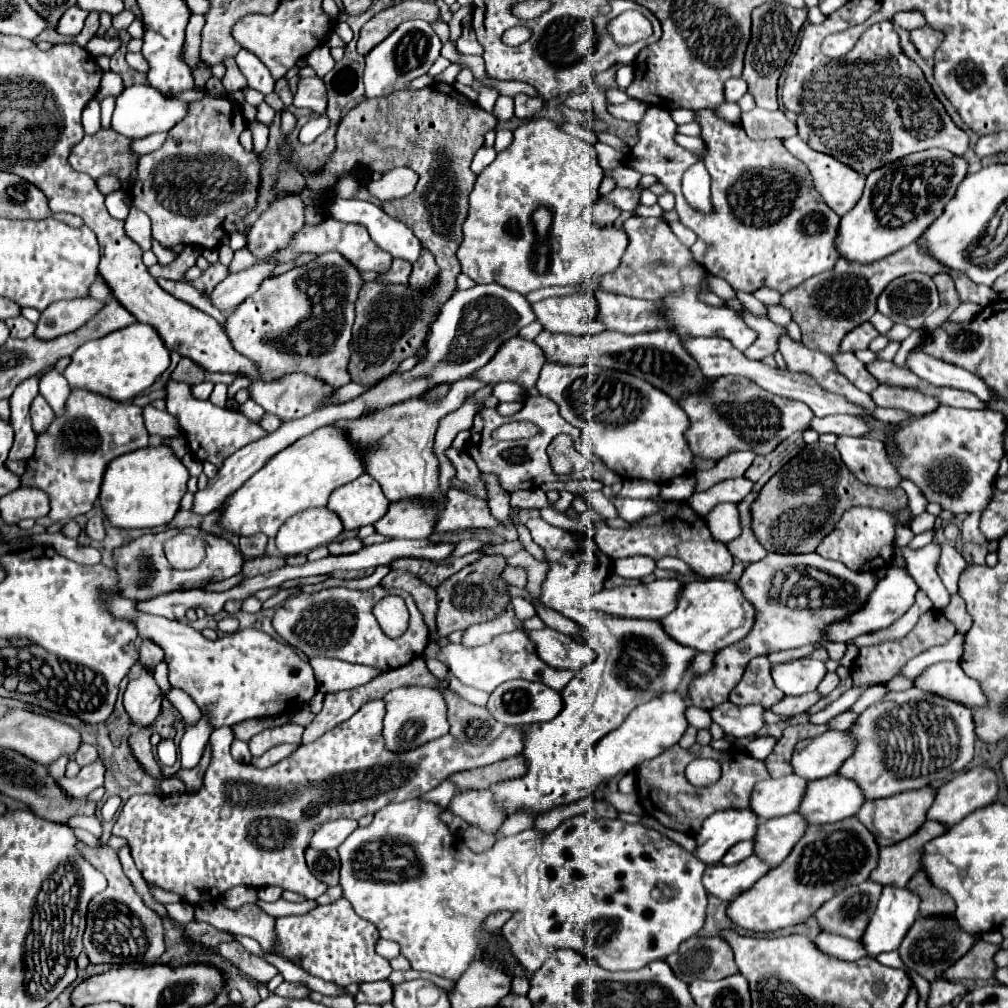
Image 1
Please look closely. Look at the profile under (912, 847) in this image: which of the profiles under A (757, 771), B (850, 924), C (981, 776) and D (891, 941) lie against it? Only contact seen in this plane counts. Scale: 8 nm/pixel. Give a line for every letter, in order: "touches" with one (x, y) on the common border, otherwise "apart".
A: apart
B: touches (876, 881)
C: touches (938, 821)
D: touches (895, 885)

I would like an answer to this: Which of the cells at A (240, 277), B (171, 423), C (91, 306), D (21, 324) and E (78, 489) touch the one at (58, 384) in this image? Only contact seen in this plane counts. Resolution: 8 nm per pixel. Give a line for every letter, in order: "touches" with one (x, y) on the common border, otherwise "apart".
A: apart
B: apart
C: apart
D: apart
E: touches (65, 404)

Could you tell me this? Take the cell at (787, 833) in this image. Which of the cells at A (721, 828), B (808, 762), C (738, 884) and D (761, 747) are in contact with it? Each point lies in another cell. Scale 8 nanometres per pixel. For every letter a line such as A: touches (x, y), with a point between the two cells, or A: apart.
A: touches (757, 830)
B: apart
C: touches (763, 859)
D: apart

